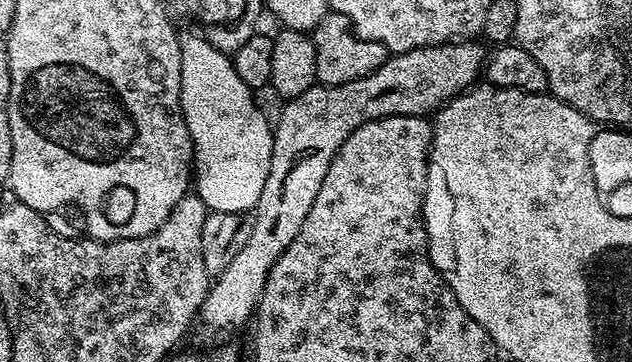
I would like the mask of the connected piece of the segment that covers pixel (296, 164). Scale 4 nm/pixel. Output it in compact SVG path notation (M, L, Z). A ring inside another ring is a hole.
M456 40L444 46L426 46L404 54L391 54L381 68L369 72L369 76L336 86L316 84L301 92L301 96L282 103L283 111L273 122L273 156L269 160L269 176L265 176L265 188L261 188L261 196L257 196L253 211L253 236L249 236L245 248L233 256L229 268L225 268L225 272L210 283L207 298L203 301L201 322L203 318L204 324L211 330L231 330L234 326L243 326L246 322L248 325L252 321L273 264L277 264L281 252L293 244L293 236L301 232L301 224L305 224L305 216L309 216L309 208L313 208L313 200L317 200L317 192L321 192L321 180L325 180L325 172L329 172L329 164L333 164L341 144L345 144L345 140L349 140L361 124L389 116L427 116L438 111L444 102L474 87L485 70L485 53L477 43L475 40Z

